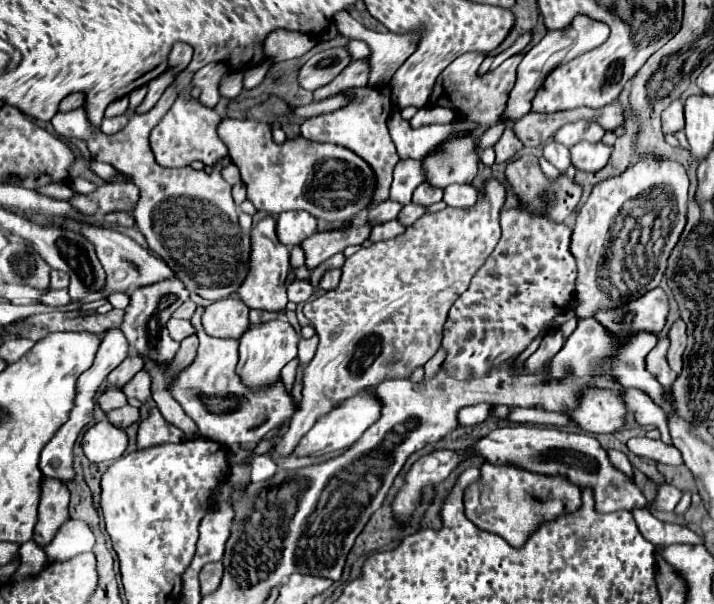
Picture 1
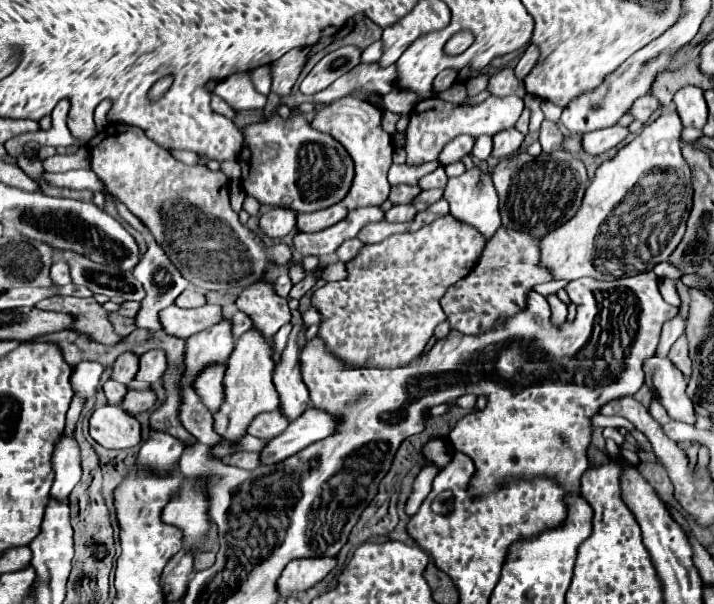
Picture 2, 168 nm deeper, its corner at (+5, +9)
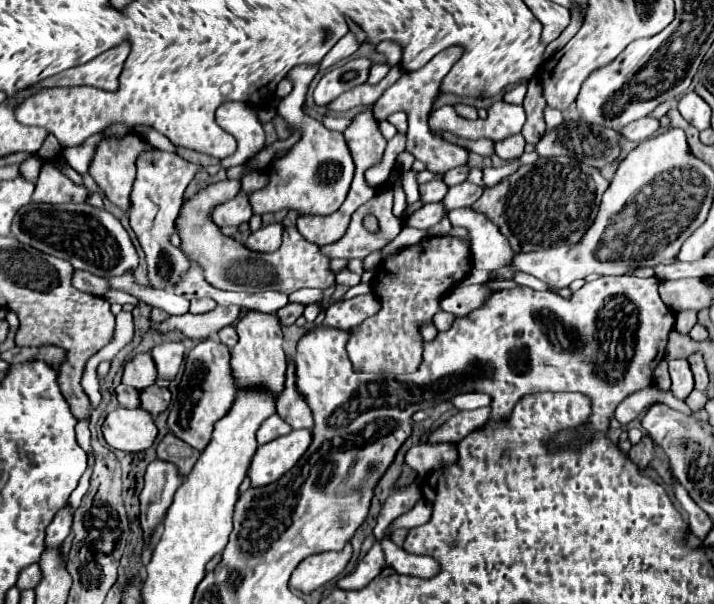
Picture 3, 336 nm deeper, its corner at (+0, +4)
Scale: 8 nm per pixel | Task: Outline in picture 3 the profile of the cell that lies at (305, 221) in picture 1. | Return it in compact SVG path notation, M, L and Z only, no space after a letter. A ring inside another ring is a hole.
M269 224L257 232L251 232L251 236L245 240L245 248L263 254L275 252L281 246L281 234L283 234L281 224Z

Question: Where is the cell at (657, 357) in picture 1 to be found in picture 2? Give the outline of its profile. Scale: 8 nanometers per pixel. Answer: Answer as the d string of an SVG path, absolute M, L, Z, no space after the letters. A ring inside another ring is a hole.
M674 317L670 321L664 323L662 327L662 335L660 335L660 343L658 343L658 349L656 349L656 355L658 357L666 357L672 343L684 333L684 319L682 317Z

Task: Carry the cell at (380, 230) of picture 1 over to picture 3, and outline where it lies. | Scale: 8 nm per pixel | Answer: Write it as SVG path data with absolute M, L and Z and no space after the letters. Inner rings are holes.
M435 202L435 204L425 204L421 210L413 212L407 220L407 224L411 228L419 228L419 230L427 230L435 224L439 224L443 218L447 216L447 210L445 206L441 206L441 202Z

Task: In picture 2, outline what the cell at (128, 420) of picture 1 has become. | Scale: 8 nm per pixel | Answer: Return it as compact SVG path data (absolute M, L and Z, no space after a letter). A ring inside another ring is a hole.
M150 389L148 391L128 391L122 401L122 407L124 407L124 411L138 415L142 411L152 409L154 401L156 401L156 395Z

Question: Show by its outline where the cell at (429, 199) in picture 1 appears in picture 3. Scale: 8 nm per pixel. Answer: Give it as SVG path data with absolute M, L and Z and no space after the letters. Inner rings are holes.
M465 164L465 166L459 166L459 168L455 168L455 170L445 172L445 174L443 174L443 180L445 180L445 184L447 184L447 186L461 184L461 182L465 182L465 180L467 180L469 170L471 170L471 166L467 166L467 164Z

